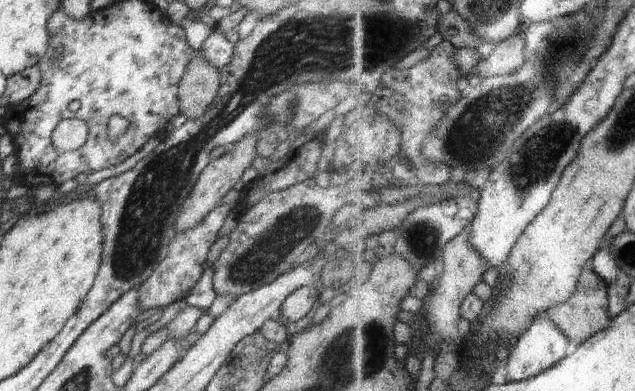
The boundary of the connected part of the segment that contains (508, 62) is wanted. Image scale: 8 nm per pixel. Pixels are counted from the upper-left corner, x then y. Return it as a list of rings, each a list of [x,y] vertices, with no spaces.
[[[516,33],[506,41],[497,43],[489,57],[482,58],[471,72],[485,79],[516,73],[526,63],[526,40]]]

